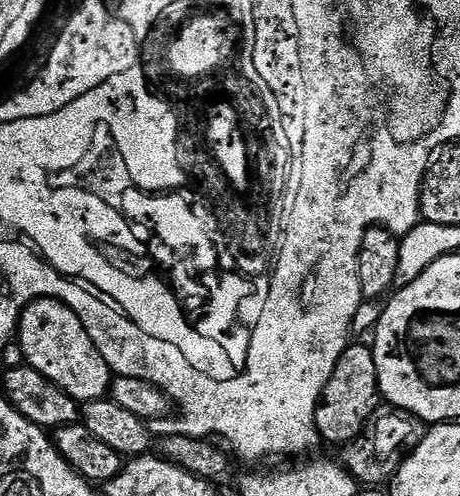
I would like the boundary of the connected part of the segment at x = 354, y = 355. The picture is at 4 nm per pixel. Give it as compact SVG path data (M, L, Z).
M363 341L355 342L352 342L341 353L341 357L333 369L333 377L329 377L315 410L315 427L319 430L320 440L324 444L346 445L352 443L380 410L381 396L374 350L368 344L366 347L361 343Z

